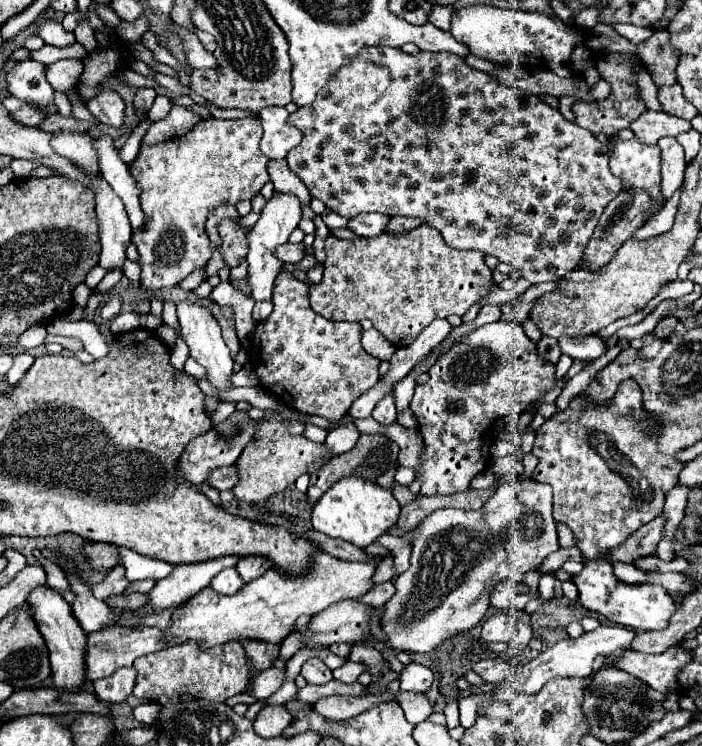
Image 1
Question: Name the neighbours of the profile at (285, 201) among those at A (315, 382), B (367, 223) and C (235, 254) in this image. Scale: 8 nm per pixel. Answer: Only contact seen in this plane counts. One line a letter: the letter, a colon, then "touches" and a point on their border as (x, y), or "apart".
A: touches (275, 284)
B: apart
C: touches (248, 244)

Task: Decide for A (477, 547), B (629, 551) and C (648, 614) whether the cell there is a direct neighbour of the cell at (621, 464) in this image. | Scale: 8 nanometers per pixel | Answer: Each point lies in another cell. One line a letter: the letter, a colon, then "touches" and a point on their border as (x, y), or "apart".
A: touches (551, 495)
B: touches (630, 534)
C: touches (596, 559)

